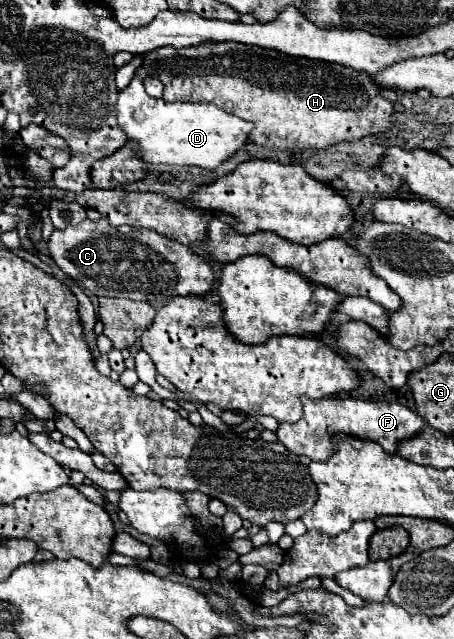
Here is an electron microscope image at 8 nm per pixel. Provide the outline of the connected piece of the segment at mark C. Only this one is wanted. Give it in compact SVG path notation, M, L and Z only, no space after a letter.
M85 220L77 226L67 226L67 230L55 230L49 240L49 252L55 260L55 264L73 280L79 282L83 290L95 296L111 296L111 298L129 298L129 300L143 300L153 304L155 308L161 308L169 304L175 296L187 296L187 294L205 294L211 290L211 284L215 282L215 274L209 266L209 262L193 252L189 246L165 238L153 230L135 230L129 226L113 228L107 224L107 220L91 222Z

